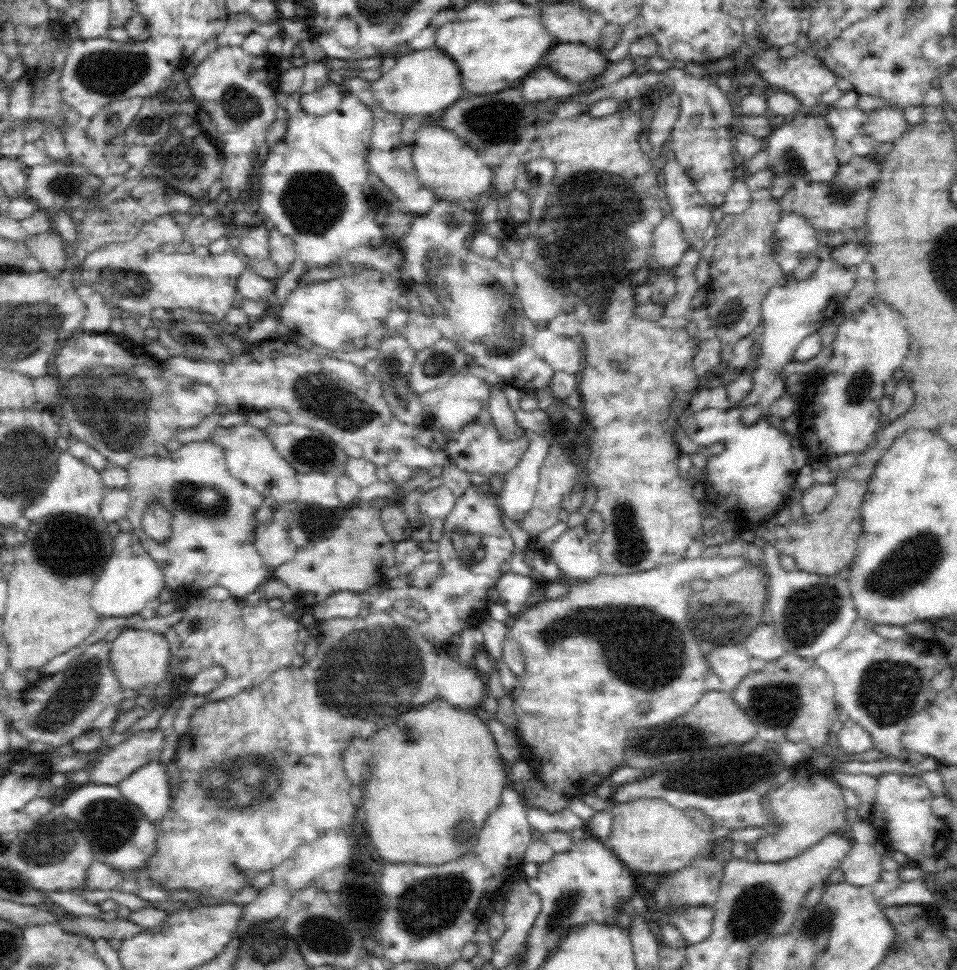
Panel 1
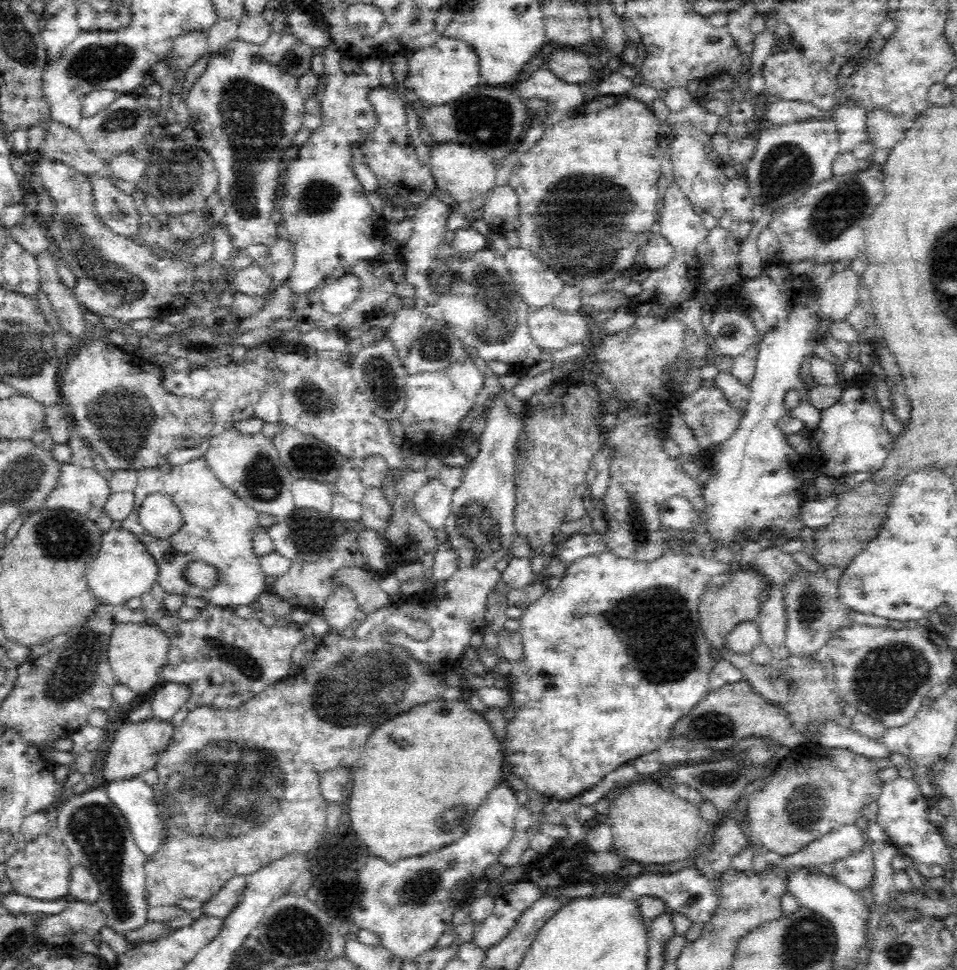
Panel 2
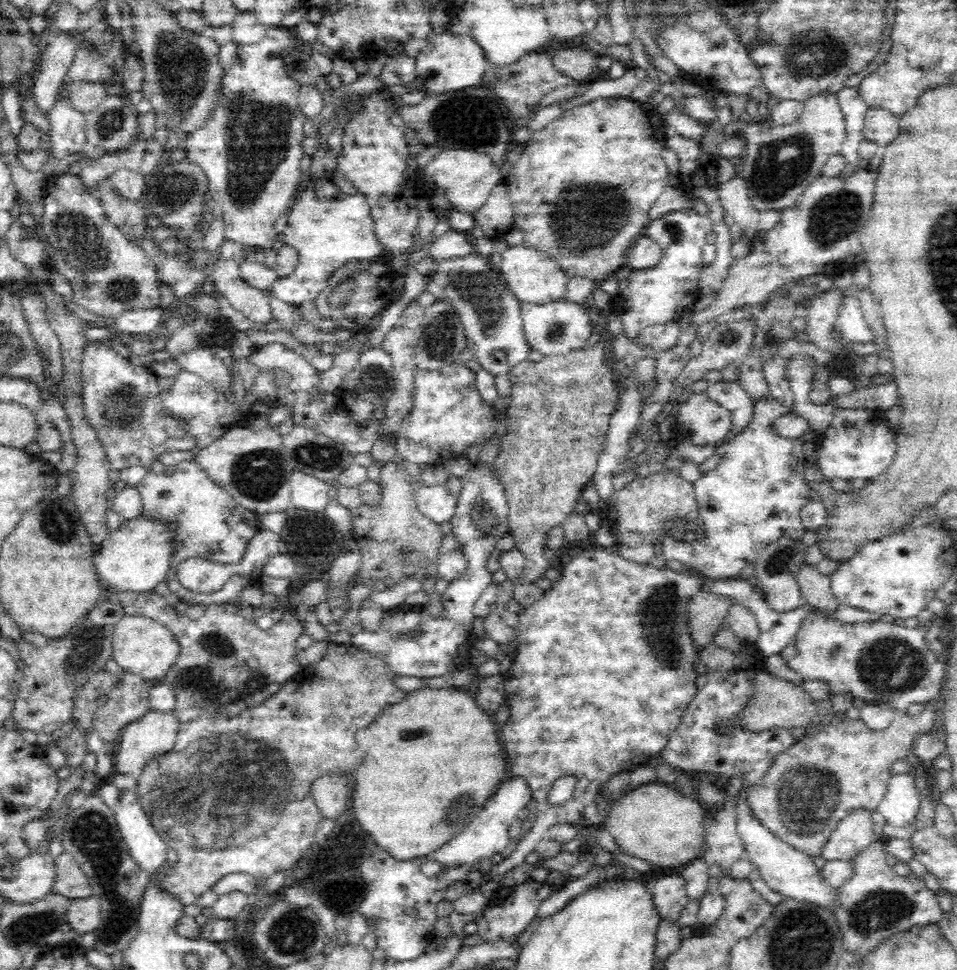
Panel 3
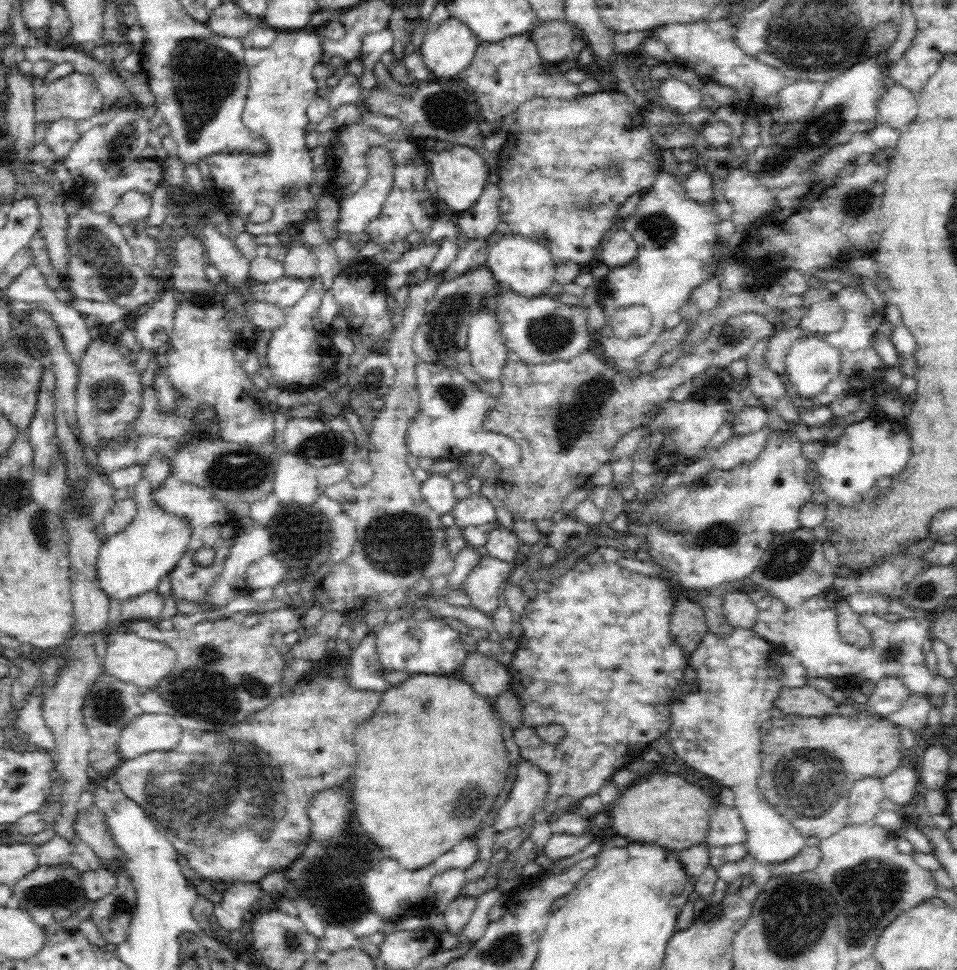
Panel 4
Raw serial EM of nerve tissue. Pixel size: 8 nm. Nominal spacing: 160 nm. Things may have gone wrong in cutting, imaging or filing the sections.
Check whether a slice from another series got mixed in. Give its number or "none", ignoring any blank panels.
none

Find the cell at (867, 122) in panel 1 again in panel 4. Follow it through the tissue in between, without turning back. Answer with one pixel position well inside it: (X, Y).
(896, 109)

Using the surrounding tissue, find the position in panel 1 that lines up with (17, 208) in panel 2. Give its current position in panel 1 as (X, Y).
(22, 206)

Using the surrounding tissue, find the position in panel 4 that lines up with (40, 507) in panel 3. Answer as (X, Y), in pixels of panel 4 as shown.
(25, 525)

